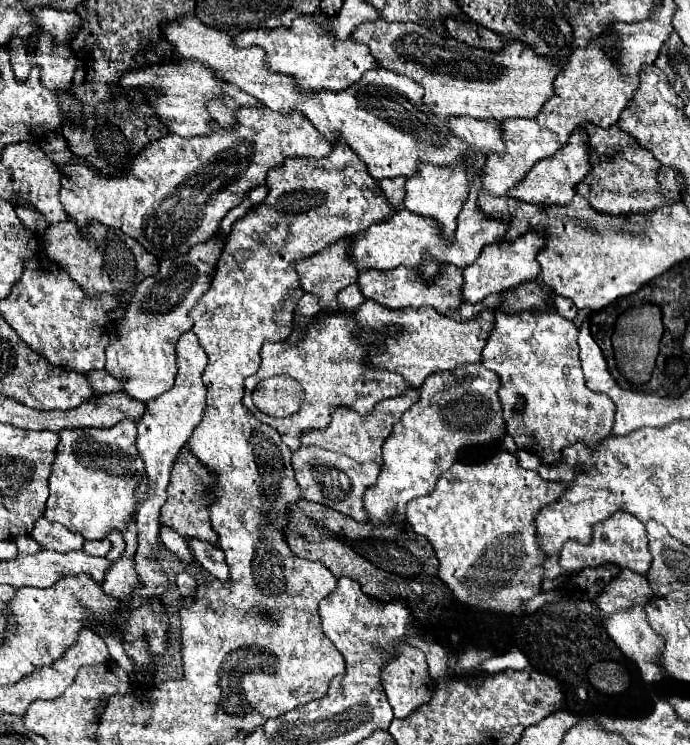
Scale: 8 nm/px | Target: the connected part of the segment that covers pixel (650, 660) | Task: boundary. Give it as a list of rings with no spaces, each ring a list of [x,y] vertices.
[[[633,606],[631,610],[611,614],[605,620],[605,628],[621,652],[637,664],[645,682],[653,684],[665,678],[657,666],[657,654],[661,652],[663,638],[649,628],[643,606]]]

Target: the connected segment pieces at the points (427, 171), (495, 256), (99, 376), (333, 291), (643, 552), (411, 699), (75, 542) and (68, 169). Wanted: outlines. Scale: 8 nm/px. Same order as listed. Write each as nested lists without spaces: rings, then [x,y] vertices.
[[[421,164],[419,172],[409,178],[405,182],[405,198],[403,198],[403,206],[407,210],[411,210],[413,214],[421,214],[425,218],[433,218],[441,230],[443,236],[447,240],[453,240],[453,232],[457,228],[457,216],[467,200],[469,194],[469,182],[465,176],[465,168],[457,166],[457,168],[439,168],[439,166],[431,166],[431,164]]]
[[[527,232],[525,236],[519,236],[517,240],[509,244],[487,244],[479,256],[477,262],[467,266],[463,270],[463,302],[467,304],[477,304],[485,296],[501,292],[501,288],[511,288],[515,284],[533,280],[539,276],[539,262],[537,262],[537,252],[543,248],[545,236],[539,232]]]
[[[93,370],[89,374],[85,374],[89,384],[93,386],[95,394],[105,394],[105,392],[119,392],[123,390],[123,382],[121,380],[113,380],[111,374],[107,374],[105,370]]]
[[[339,240],[335,244],[329,244],[327,248],[323,248],[321,252],[305,258],[305,260],[297,260],[295,264],[295,270],[299,274],[299,284],[301,284],[301,290],[305,294],[311,294],[319,300],[319,306],[327,312],[337,312],[337,292],[343,290],[345,286],[349,284],[355,284],[357,282],[357,268],[353,268],[353,262],[349,260],[349,240]]]
[[[615,512],[609,520],[597,524],[593,532],[593,540],[589,544],[579,544],[571,540],[561,550],[561,568],[565,570],[583,570],[587,566],[601,566],[601,564],[617,564],[621,568],[629,568],[633,572],[645,574],[651,564],[645,524],[627,512]]]
[[[411,646],[399,650],[399,656],[383,668],[383,688],[389,698],[389,704],[393,706],[395,718],[407,718],[419,706],[427,704],[433,696],[433,680],[427,670],[425,654],[419,648],[411,648]]]
[[[39,518],[35,522],[35,528],[31,536],[45,548],[45,550],[57,550],[57,552],[71,552],[71,550],[81,550],[85,538],[69,532],[63,524],[49,522],[45,518]]]
[[[261,104],[237,108],[235,120],[237,124],[233,128],[221,128],[213,120],[213,130],[207,136],[185,140],[181,136],[167,134],[153,144],[147,144],[129,164],[129,170],[117,176],[103,176],[93,170],[85,158],[73,156],[71,162],[59,168],[59,200],[67,216],[83,234],[87,234],[87,226],[91,222],[99,222],[109,228],[123,230],[123,234],[135,238],[147,252],[151,252],[159,260],[173,258],[189,252],[189,248],[195,244],[211,240],[223,216],[239,206],[247,198],[251,188],[265,184],[267,172],[271,168],[279,168],[287,156],[323,158],[333,150],[329,140],[325,140],[325,136],[321,136],[321,132],[317,132],[311,120],[305,120],[301,112],[273,112],[271,108],[265,108],[265,104]]]

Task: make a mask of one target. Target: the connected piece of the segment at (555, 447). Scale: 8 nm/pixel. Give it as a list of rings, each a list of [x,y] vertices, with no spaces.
[[[527,310],[517,316],[505,316],[503,312],[497,312],[495,328],[485,344],[483,366],[493,370],[501,378],[499,400],[505,420],[505,432],[513,436],[517,448],[537,454],[545,464],[557,464],[561,460],[561,450],[575,442],[585,442],[591,450],[597,450],[601,440],[611,436],[615,404],[609,396],[591,392],[585,386],[577,346],[577,326],[561,318],[557,312],[533,314]]]

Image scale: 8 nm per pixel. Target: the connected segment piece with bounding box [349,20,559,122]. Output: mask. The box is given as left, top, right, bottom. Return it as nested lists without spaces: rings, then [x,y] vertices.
[[[363,22],[359,24],[351,36],[351,40],[357,40],[361,44],[367,44],[373,56],[377,56],[379,66],[389,68],[397,74],[403,74],[417,84],[425,88],[423,102],[431,108],[437,116],[471,116],[477,120],[497,120],[503,122],[507,118],[533,118],[539,114],[543,104],[553,96],[553,80],[559,72],[557,66],[549,64],[545,58],[539,58],[533,48],[513,40],[513,44],[507,44],[501,52],[487,52],[473,46],[467,46],[465,42],[459,42],[455,38],[441,38],[433,34],[429,28],[411,24],[411,22]]]

